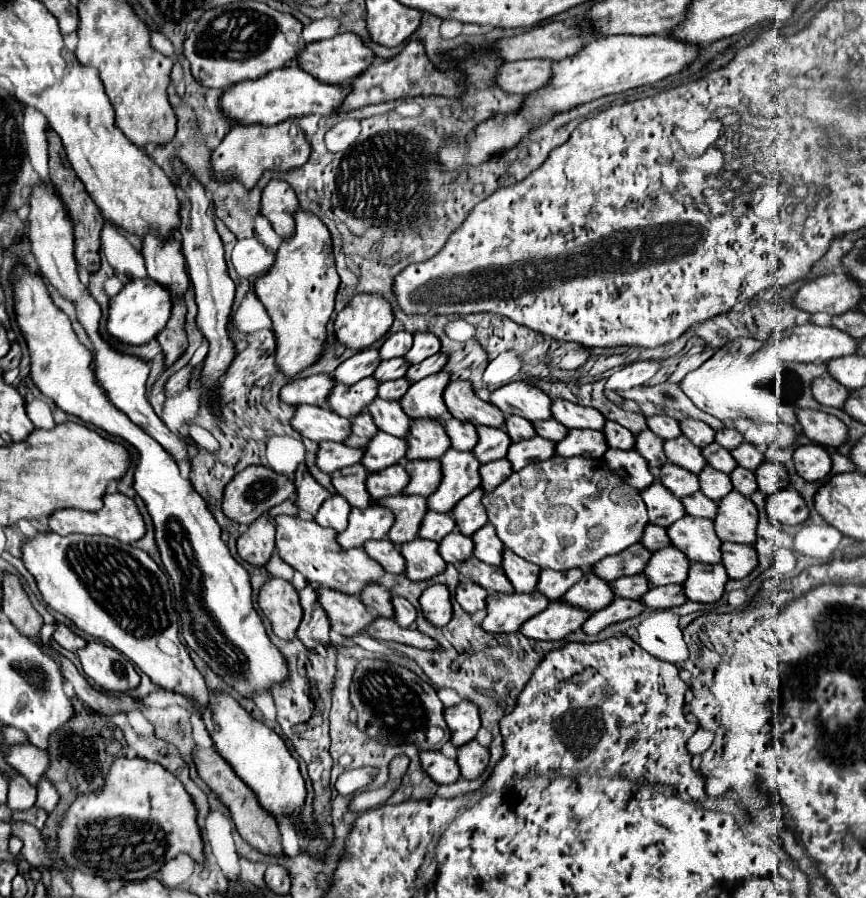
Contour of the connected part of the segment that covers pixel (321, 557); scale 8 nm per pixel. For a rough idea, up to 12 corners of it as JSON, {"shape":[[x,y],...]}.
{"shape":[[279,515],[277,553],[311,585],[361,595],[385,575],[335,529]]}

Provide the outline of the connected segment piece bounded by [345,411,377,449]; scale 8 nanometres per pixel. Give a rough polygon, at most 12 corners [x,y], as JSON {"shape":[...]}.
{"shape":[[369,413],[353,417],[353,433],[345,443],[365,449],[377,433]]}

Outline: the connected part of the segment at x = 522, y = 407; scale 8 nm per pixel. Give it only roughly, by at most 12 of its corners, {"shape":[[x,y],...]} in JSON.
{"shape":[[527,381],[491,393],[505,415],[527,421],[551,417],[551,399]]}

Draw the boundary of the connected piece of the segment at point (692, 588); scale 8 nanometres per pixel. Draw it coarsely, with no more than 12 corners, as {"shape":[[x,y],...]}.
{"shape":[[693,563],[685,581],[691,601],[715,603],[729,577],[721,563]]}

